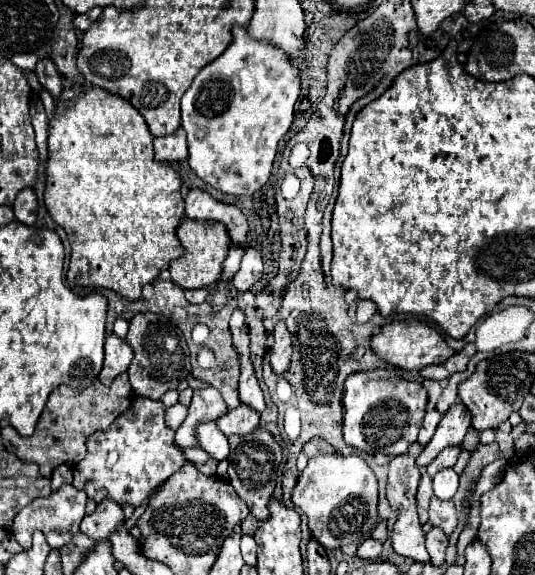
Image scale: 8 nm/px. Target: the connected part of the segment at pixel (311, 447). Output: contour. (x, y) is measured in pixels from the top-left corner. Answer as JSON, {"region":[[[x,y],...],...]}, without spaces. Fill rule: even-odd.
{"region":[[[313,438],[311,442],[307,442],[307,444],[303,446],[303,452],[311,458],[311,456],[317,456],[317,454],[333,454],[335,450],[327,444],[327,440],[323,440],[323,438],[321,438],[321,440],[319,440],[319,438],[315,440],[315,438]]]}

